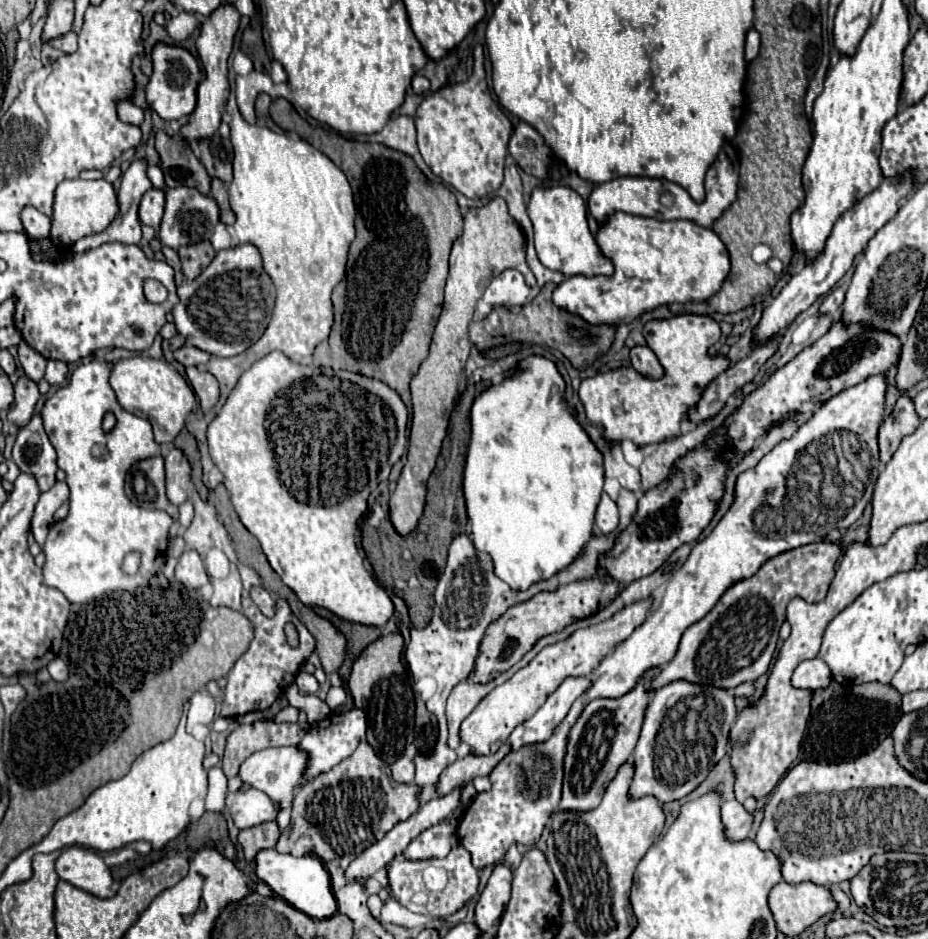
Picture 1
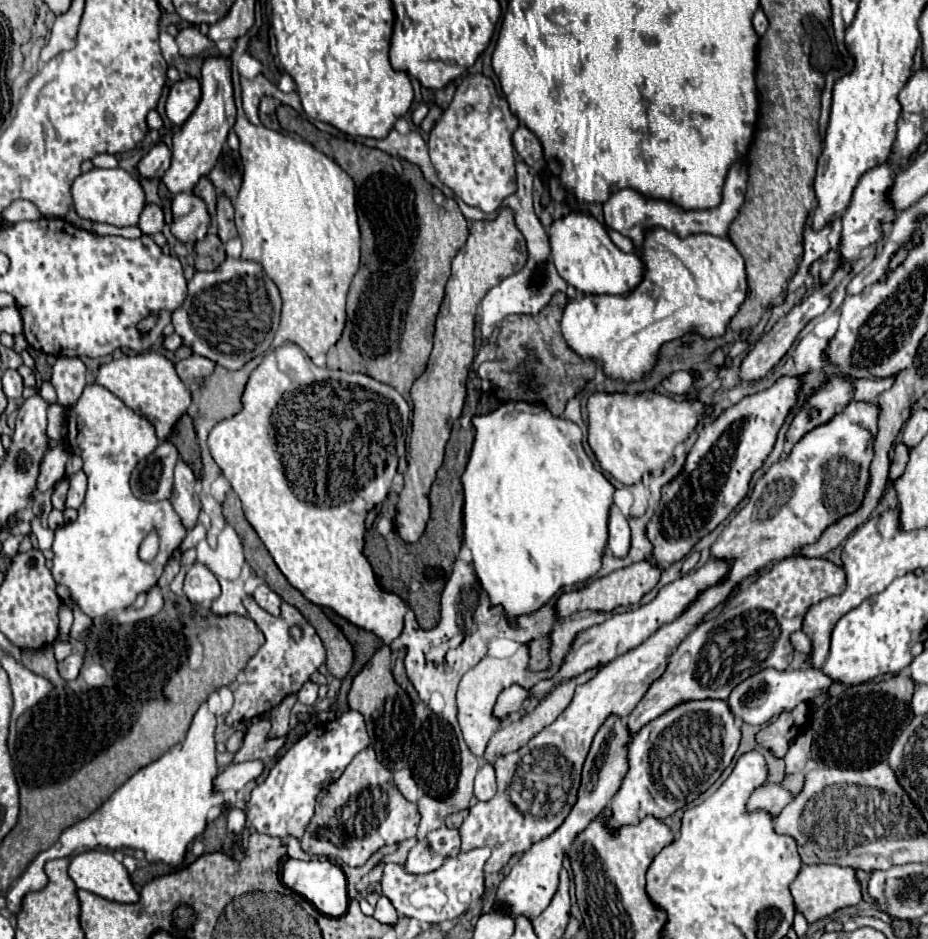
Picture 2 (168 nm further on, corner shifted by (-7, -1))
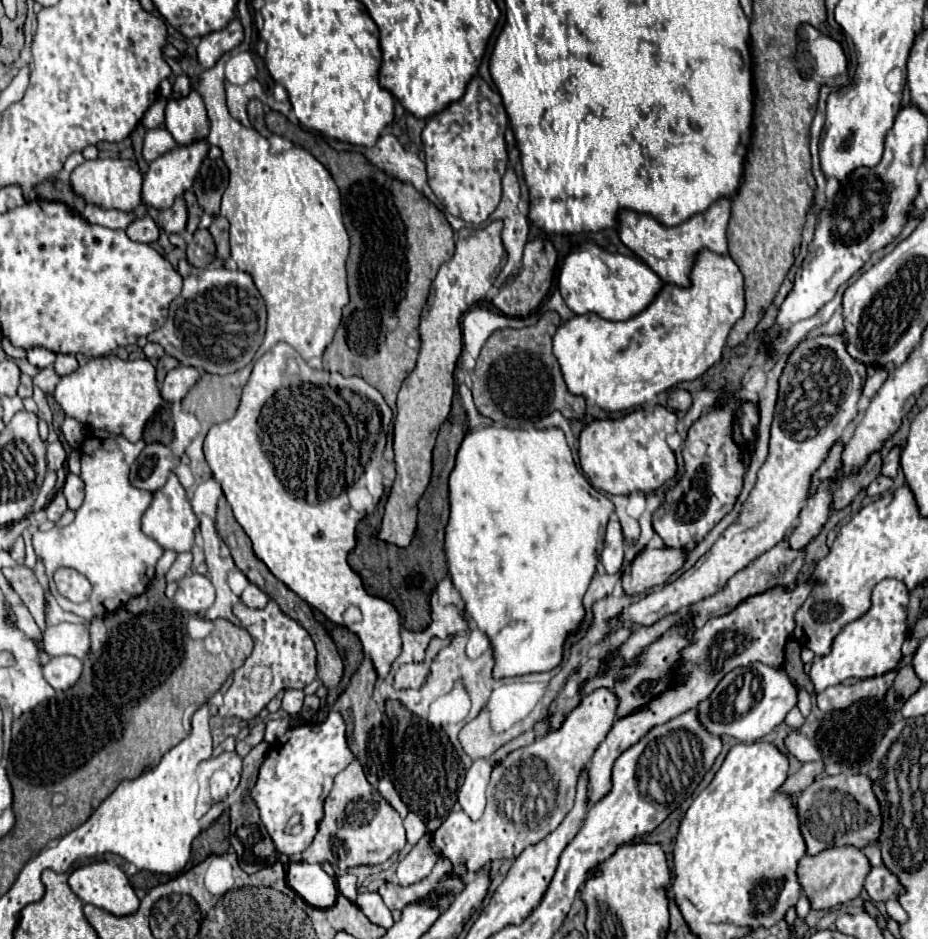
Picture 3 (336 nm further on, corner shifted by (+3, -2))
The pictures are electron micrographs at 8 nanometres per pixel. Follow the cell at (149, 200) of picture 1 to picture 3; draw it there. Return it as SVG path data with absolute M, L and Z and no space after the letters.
M146 213L140 215L140 217L126 229L126 233L128 233L128 237L130 237L132 241L146 243L146 245L158 241L158 237L160 237L158 225L156 225L154 219L152 219L150 215L146 215Z

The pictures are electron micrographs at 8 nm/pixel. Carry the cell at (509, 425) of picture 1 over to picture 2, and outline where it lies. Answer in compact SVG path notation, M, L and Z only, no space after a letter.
M508 400L488 414L474 416L472 424L476 428L476 438L474 438L474 446L472 446L472 452L470 452L466 472L462 474L462 486L464 486L464 544L472 550L472 564L474 564L476 576L478 576L482 588L490 594L492 604L502 604L504 610L508 612L508 616L514 618L518 614L528 614L528 612L536 610L540 604L552 600L564 586L574 586L578 582L586 582L588 578L592 578L600 570L602 554L604 554L606 540L608 540L606 524L608 524L608 510L612 506L614 486L606 480L606 476L600 470L594 468L594 462L584 452L582 430L578 428L578 424L554 416L544 402L526 402L526 400L514 402L514 400Z

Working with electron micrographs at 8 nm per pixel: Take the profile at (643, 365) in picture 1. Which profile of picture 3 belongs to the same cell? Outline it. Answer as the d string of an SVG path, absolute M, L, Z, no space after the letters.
M676 389L676 391L670 391L670 397L668 397L668 407L672 411L688 411L692 407L692 395L684 389Z

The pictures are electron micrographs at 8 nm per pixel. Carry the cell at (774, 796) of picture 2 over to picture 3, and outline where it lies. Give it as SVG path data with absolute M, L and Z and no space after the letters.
M810 761L810 763L806 763L798 773L788 777L788 781L784 783L784 791L786 793L800 793L800 791L804 791L814 781L814 777L820 775L822 771L824 771L824 761Z

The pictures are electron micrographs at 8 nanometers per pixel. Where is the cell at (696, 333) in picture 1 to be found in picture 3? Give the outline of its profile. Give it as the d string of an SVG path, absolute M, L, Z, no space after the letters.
M656 405L652 411L650 409L636 409L628 415L624 415L622 419L598 419L592 421L580 435L580 467L584 471L584 475L590 479L592 487L598 491L606 491L610 495L630 495L636 491L642 493L654 493L656 489L660 489L666 481L670 481L676 473L678 473L678 463L674 457L674 451L668 447L666 437L676 433L676 413L672 413L670 409L664 409L660 405Z

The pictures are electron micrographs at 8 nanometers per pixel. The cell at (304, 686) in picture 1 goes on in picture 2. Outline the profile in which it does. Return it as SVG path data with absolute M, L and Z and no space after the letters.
M306 682L298 692L298 700L306 706L312 706L316 702L316 698L318 698L318 684L314 684L314 682Z

